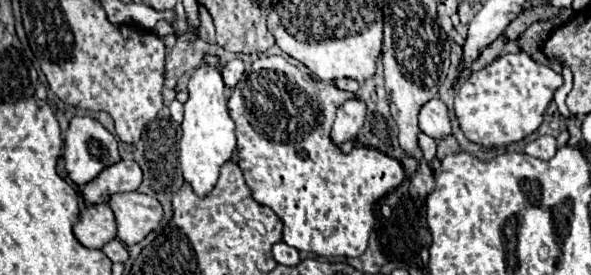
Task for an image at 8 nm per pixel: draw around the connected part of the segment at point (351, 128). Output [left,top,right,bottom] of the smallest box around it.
[332,99,366,145]

